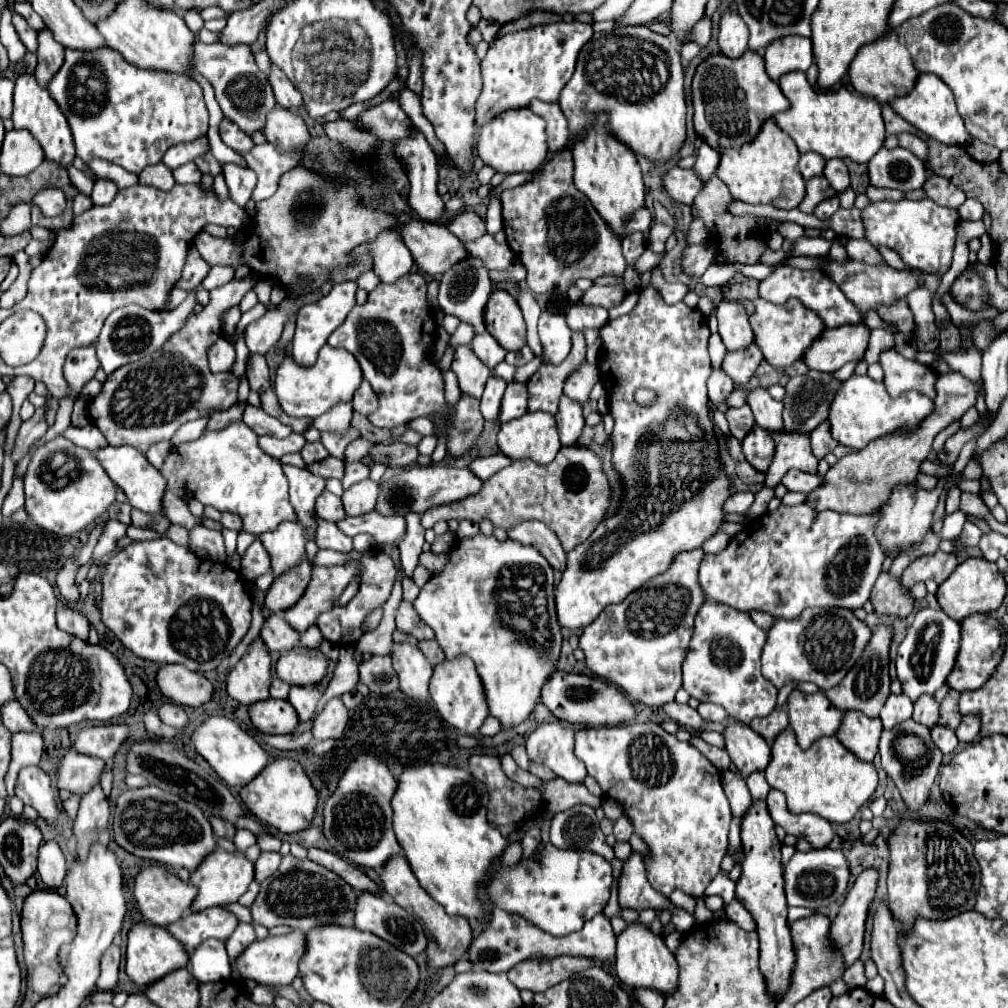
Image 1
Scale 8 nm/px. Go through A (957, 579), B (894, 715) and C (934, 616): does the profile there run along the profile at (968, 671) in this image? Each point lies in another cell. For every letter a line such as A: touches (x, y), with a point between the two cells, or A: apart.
A: touches (974, 614)
B: apart
C: touches (957, 653)

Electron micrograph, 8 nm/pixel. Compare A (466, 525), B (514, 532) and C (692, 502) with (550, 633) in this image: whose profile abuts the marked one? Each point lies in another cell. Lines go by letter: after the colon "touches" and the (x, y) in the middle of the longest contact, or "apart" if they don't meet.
A: touches (468, 537)
B: touches (535, 548)
C: touches (555, 609)

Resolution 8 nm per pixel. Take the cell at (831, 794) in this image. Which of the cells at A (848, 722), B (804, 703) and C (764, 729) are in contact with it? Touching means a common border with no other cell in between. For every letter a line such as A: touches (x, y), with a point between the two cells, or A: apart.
A: touches (851, 752)
B: touches (812, 744)
C: touches (778, 734)

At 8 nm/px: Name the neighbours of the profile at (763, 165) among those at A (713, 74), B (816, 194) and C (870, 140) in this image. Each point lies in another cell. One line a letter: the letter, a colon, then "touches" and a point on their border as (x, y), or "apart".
A: touches (748, 142)
B: touches (804, 194)
C: touches (787, 134)

